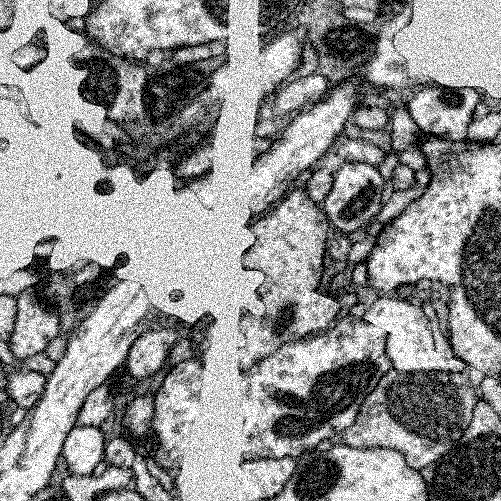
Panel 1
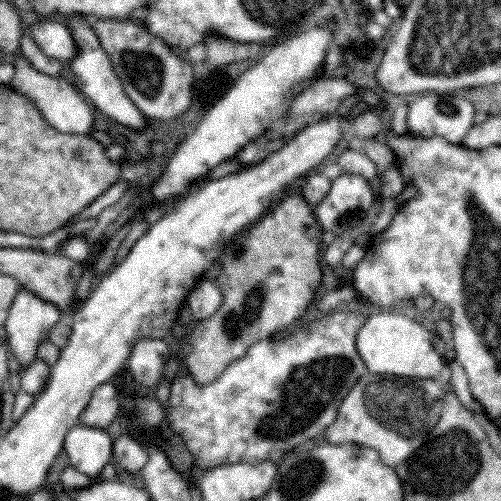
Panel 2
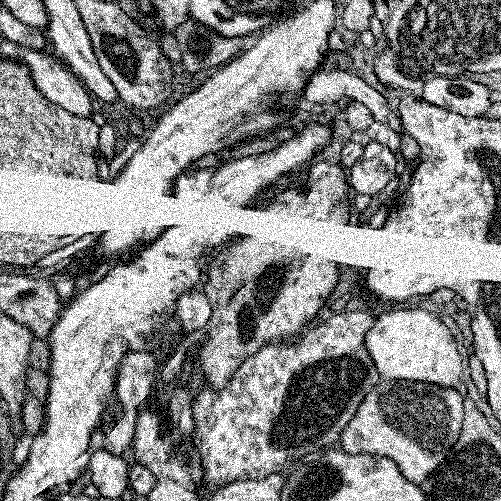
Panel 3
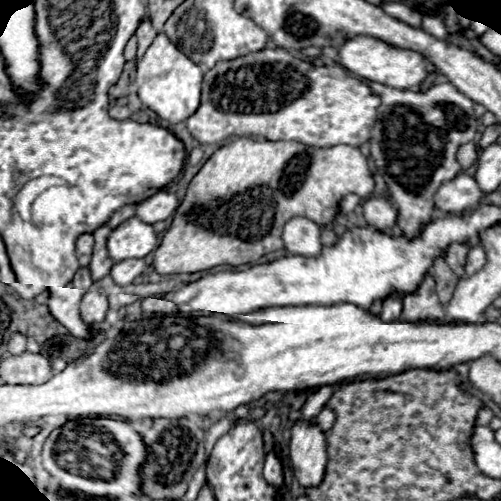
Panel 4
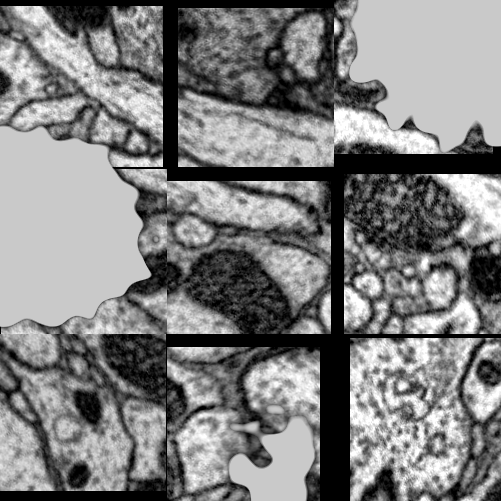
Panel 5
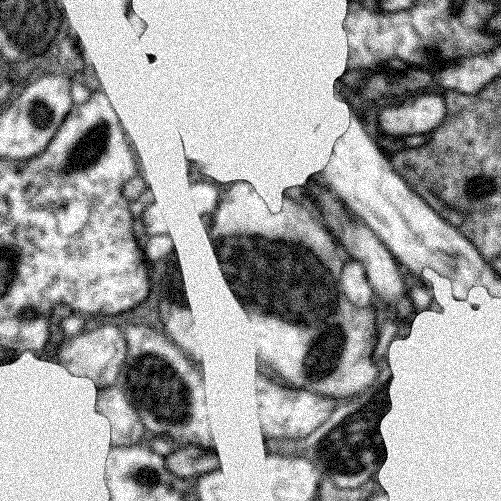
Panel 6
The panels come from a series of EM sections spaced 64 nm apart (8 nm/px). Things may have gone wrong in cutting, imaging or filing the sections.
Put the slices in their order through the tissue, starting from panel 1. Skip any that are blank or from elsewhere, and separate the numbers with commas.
1, 2, 3, 4, 5, 6

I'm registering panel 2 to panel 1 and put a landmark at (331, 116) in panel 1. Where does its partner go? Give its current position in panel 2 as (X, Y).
(336, 126)

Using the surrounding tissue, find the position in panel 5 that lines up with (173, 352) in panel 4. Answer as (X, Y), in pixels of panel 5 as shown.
(384, 195)

